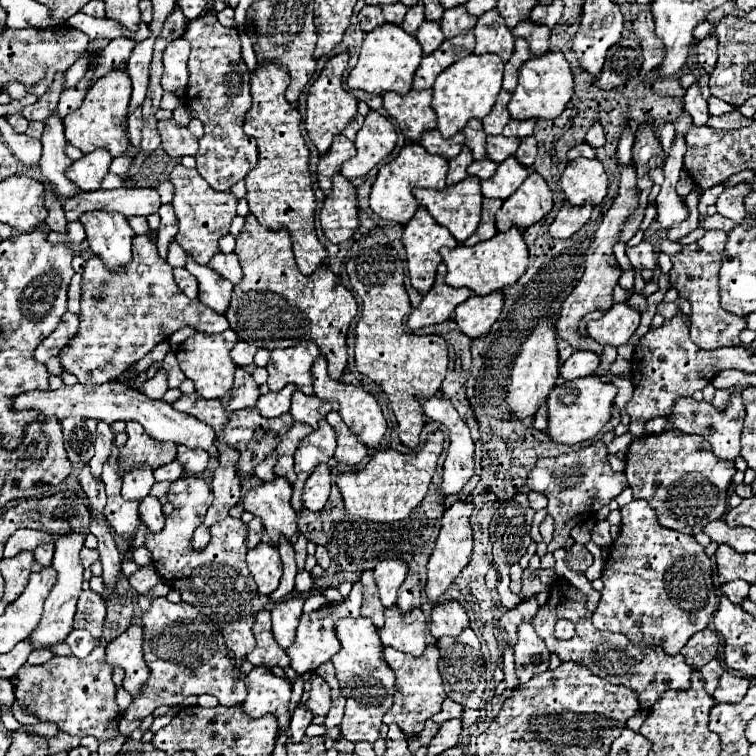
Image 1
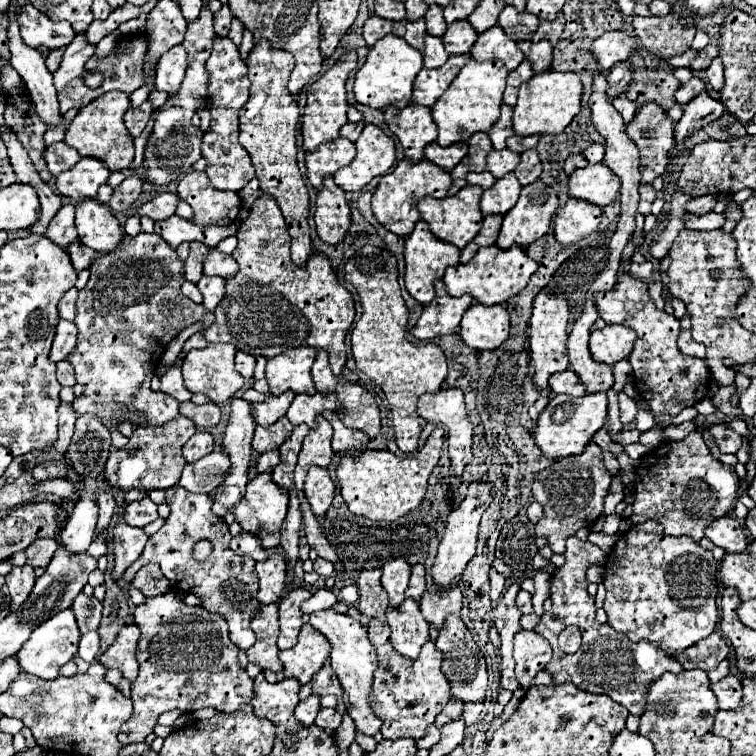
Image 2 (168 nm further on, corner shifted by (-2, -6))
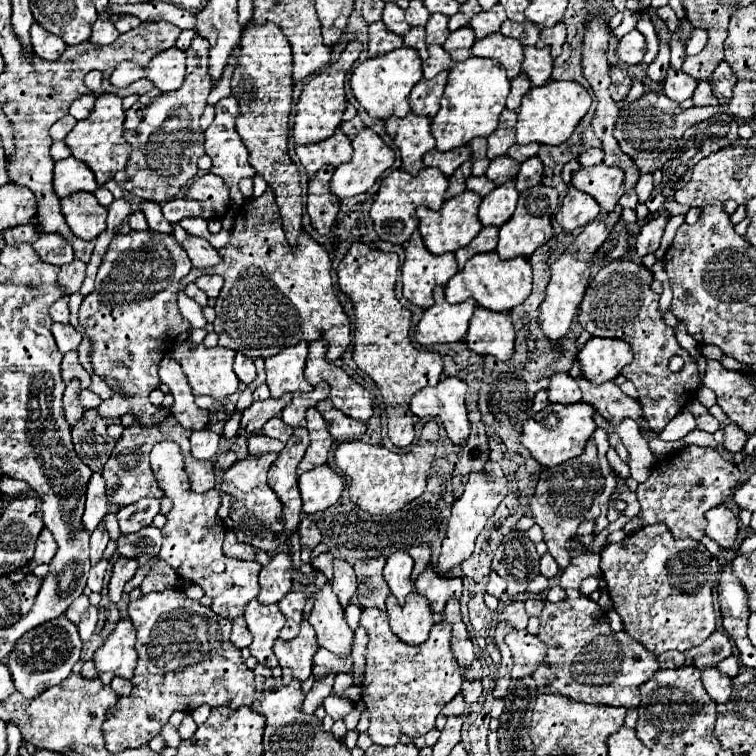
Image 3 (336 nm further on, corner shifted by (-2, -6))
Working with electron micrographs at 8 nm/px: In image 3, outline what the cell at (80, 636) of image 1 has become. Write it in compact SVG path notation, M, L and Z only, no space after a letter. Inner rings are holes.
M91 606L87 610L87 616L83 616L81 622L79 622L79 626L77 626L83 642L89 642L91 640L91 636L95 634L95 626L97 626L97 608Z

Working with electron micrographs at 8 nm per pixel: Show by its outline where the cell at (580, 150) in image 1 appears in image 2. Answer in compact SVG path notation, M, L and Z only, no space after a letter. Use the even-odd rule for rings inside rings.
M573 154L573 156L569 156L569 158L565 160L563 170L565 170L565 174L571 174L573 170L577 170L577 168L581 168L581 166L587 166L587 164L589 164L589 162L585 160L583 154Z

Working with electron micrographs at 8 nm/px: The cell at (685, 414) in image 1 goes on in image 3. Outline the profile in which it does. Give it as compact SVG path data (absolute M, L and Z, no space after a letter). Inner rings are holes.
M727 424L725 428L725 448L729 450L729 452L741 452L743 450L743 446L745 446L745 442L747 442L747 436L745 436L745 432L737 426L737 424Z

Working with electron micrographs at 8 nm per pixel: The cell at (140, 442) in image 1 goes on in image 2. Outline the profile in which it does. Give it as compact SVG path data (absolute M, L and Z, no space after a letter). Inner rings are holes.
M175 416L175 420L170 420L159 427L135 428L135 432L129 436L129 442L123 448L111 452L107 466L103 470L103 480L113 490L123 490L123 492L129 492L133 488L145 492L173 488L181 478L183 466L187 464L181 448L193 434L195 434L195 424L185 416Z

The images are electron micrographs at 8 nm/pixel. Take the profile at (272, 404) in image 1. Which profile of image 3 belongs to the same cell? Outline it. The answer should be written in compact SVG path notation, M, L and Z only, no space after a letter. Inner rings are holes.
M285 394L281 398L267 398L267 400L259 400L253 402L243 414L241 414L241 428L245 432L259 432L263 428L263 424L275 416L281 416L281 410L285 408L285 404L289 404L293 398L293 394Z

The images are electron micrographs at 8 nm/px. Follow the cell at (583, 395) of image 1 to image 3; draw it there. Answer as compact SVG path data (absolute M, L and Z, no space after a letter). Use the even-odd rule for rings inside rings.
M575 402L575 404L549 404L545 410L537 412L533 418L523 422L523 436L521 444L529 448L531 456L543 466L557 466L569 458L575 458L583 452L585 444L591 440L597 424L593 420L595 410L591 404Z

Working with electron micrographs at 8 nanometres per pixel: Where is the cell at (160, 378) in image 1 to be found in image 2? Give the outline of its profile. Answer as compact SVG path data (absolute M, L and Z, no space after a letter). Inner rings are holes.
M139 232L133 238L125 236L117 250L99 256L89 270L91 278L87 286L79 290L77 316L73 320L79 330L79 340L77 346L71 350L71 354L67 356L67 360L75 368L77 382L85 386L85 392L79 398L75 398L73 408L79 416L91 412L105 422L127 420L137 414L143 414L149 426L163 426L165 422L173 420L179 414L177 410L179 402L163 392L153 392L149 388L155 370L161 362L161 356L167 350L169 342L183 328L195 322L211 326L215 322L215 316L211 310L205 310L205 306L187 300L181 294L181 284L185 282L183 260L169 244L165 244L165 240L159 234Z

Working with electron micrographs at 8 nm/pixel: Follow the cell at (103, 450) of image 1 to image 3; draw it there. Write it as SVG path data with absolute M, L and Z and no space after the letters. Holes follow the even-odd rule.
M101 522L101 524L91 532L91 562L93 562L93 564L97 564L97 562L101 560L107 542L109 542L109 534L107 534L107 530L105 530L105 524Z

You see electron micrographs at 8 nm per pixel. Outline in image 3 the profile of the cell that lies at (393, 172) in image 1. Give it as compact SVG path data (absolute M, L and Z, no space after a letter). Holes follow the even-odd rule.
M423 168L415 176L405 170L393 170L387 178L381 180L375 202L371 204L371 220L375 224L377 236L391 244L405 244L413 234L413 230L419 226L415 208L427 206L431 210L439 210L445 200L445 190L447 190L447 176L439 172L439 168Z

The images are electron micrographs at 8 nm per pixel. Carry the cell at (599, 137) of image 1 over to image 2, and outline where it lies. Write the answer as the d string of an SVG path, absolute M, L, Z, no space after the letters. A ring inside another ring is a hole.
M591 144L589 148L583 150L583 156L587 158L589 164L599 164L603 160L603 146L601 144Z

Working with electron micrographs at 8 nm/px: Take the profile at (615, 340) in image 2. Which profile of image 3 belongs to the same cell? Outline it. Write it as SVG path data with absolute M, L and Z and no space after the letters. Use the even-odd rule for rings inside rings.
M591 338L577 354L581 372L593 384L613 380L633 360L631 344L615 338Z

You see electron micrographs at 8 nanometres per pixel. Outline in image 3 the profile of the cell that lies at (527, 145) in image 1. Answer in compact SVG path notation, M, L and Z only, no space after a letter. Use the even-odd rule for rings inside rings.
M531 156L527 158L523 164L521 164L521 170L515 178L515 184L517 184L517 190L523 192L535 184L541 182L541 176L543 176L543 162L537 158L537 156Z

